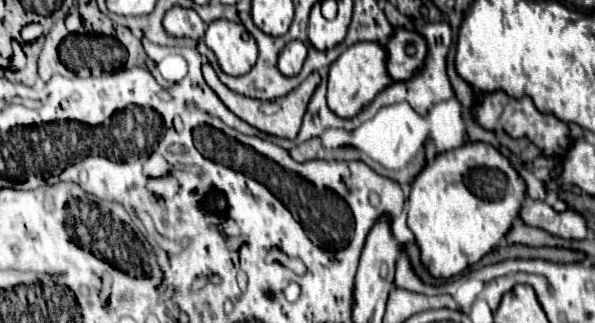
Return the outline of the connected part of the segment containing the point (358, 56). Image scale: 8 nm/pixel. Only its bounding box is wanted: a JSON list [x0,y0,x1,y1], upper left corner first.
[327,42,393,118]

